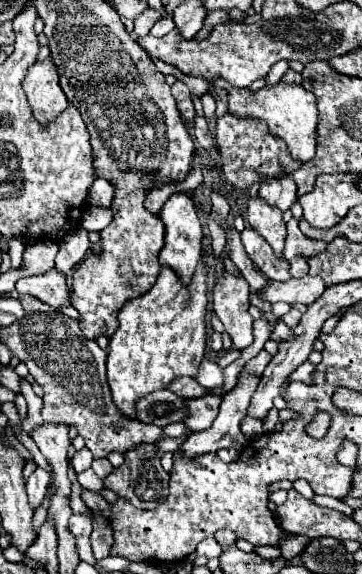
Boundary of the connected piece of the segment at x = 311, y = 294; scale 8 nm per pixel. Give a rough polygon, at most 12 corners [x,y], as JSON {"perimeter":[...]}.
{"perimeter":[[317,276],[267,280],[257,296],[269,304],[313,304],[325,290]]}

